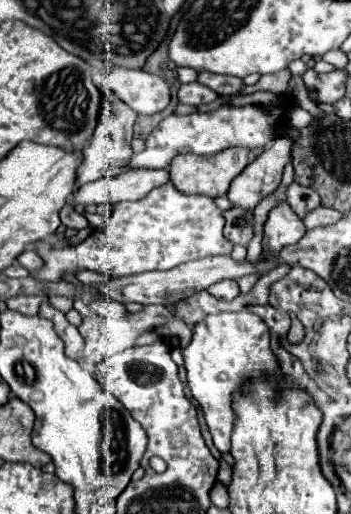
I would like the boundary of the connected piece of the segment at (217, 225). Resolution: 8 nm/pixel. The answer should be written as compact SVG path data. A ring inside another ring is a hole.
M172 183L152 189L146 197L132 203L118 203L112 207L110 221L104 223L102 231L90 235L78 245L54 249L46 241L34 243L34 249L44 259L44 267L32 273L44 281L60 281L62 273L76 273L78 269L100 271L106 277L122 277L142 271L166 271L174 265L214 257L230 255L232 245L222 235L224 217L216 207L214 199L204 195L184 195L174 189Z

